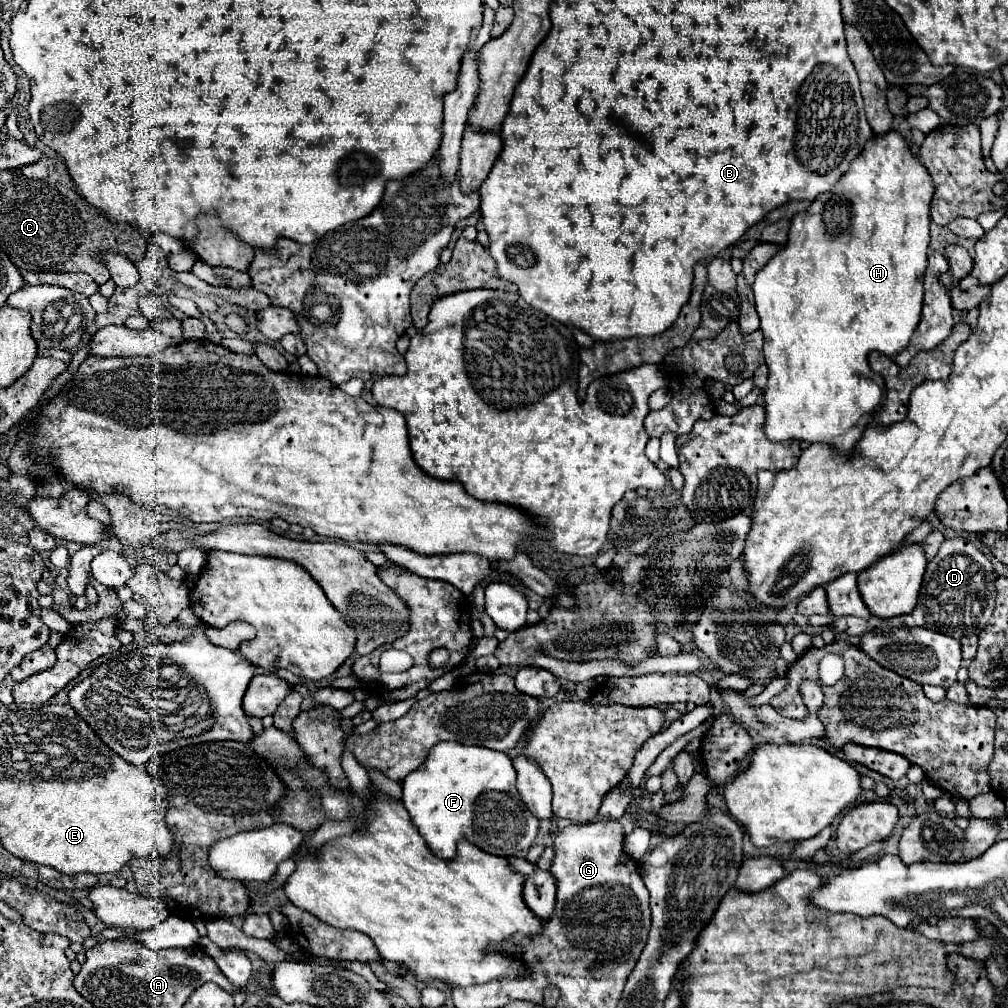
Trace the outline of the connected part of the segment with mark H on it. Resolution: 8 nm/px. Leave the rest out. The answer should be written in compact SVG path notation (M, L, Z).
M891 131L887 135L875 135L861 155L851 163L849 171L835 183L835 187L823 195L819 195L803 213L797 213L791 219L791 229L789 229L789 241L787 245L759 271L755 283L753 283L753 293L755 293L755 307L761 319L761 331L765 335L765 345L763 345L763 355L765 363L769 367L769 383L763 393L765 397L765 425L763 433L767 439L783 443L783 441L805 441L805 443L823 443L831 447L831 451L843 453L849 457L855 451L855 445L859 443L863 431L869 425L869 419L879 411L883 405L883 377L875 371L871 371L867 363L869 351L878 351L887 356L896 356L909 345L909 339L913 337L913 331L921 319L921 307L923 307L923 273L927 267L927 247L929 247L929 203L933 197L933 183L927 173L927 169L915 159L911 153L909 145L905 139L897 133Z

